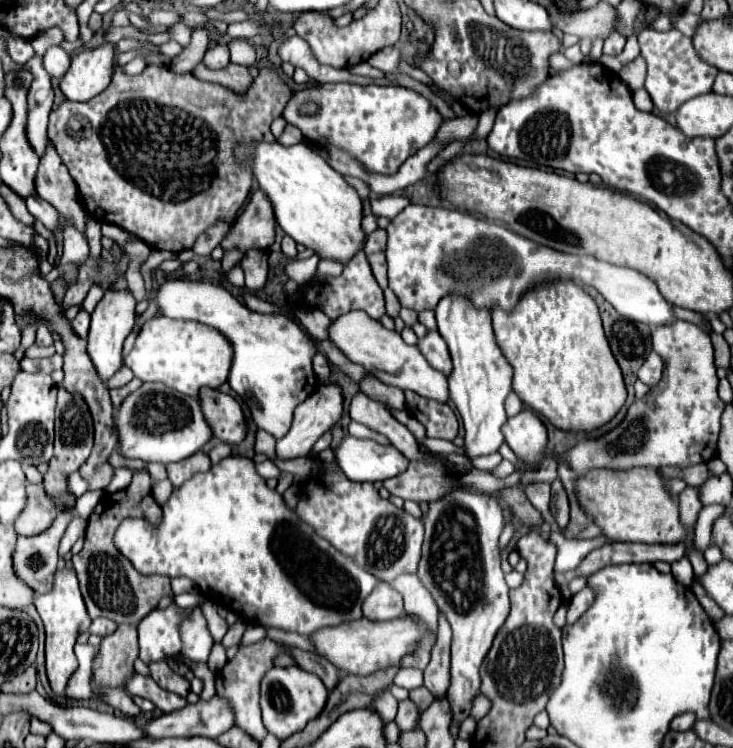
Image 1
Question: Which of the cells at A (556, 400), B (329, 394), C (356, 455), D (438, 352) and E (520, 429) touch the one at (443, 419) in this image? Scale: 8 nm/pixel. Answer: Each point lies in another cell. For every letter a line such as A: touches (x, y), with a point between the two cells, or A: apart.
A: apart
B: apart
C: apart
D: apart
E: apart

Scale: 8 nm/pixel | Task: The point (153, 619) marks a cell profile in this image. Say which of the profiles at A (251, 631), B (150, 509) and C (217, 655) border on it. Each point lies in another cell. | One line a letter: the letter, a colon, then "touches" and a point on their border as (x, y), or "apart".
A: apart
B: touches (146, 615)
C: apart

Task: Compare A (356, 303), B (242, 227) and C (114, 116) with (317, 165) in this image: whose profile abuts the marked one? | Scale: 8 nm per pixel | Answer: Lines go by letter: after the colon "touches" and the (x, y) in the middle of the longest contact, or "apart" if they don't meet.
A: touches (353, 257)
B: touches (270, 203)
C: touches (250, 156)

